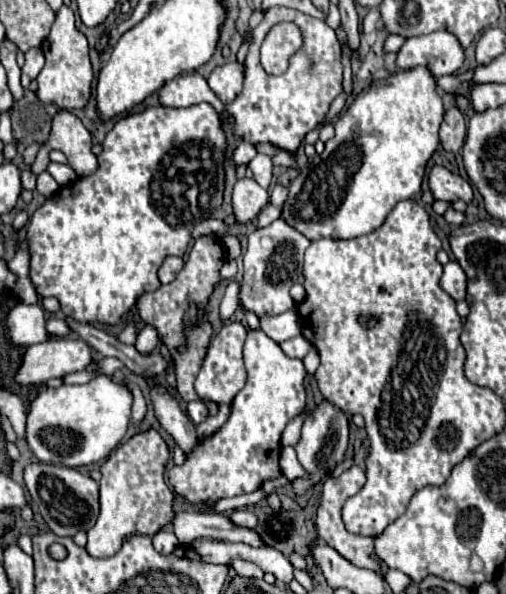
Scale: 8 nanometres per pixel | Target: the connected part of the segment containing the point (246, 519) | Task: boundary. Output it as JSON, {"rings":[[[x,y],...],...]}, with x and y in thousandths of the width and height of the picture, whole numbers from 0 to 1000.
{"rings":[[[462,859],[451,872],[455,872],[466,886],[474,886],[474,889],[502,889],[506,879],[510,879],[506,865],[498,865],[498,862],[490,862],[490,859]]]}

